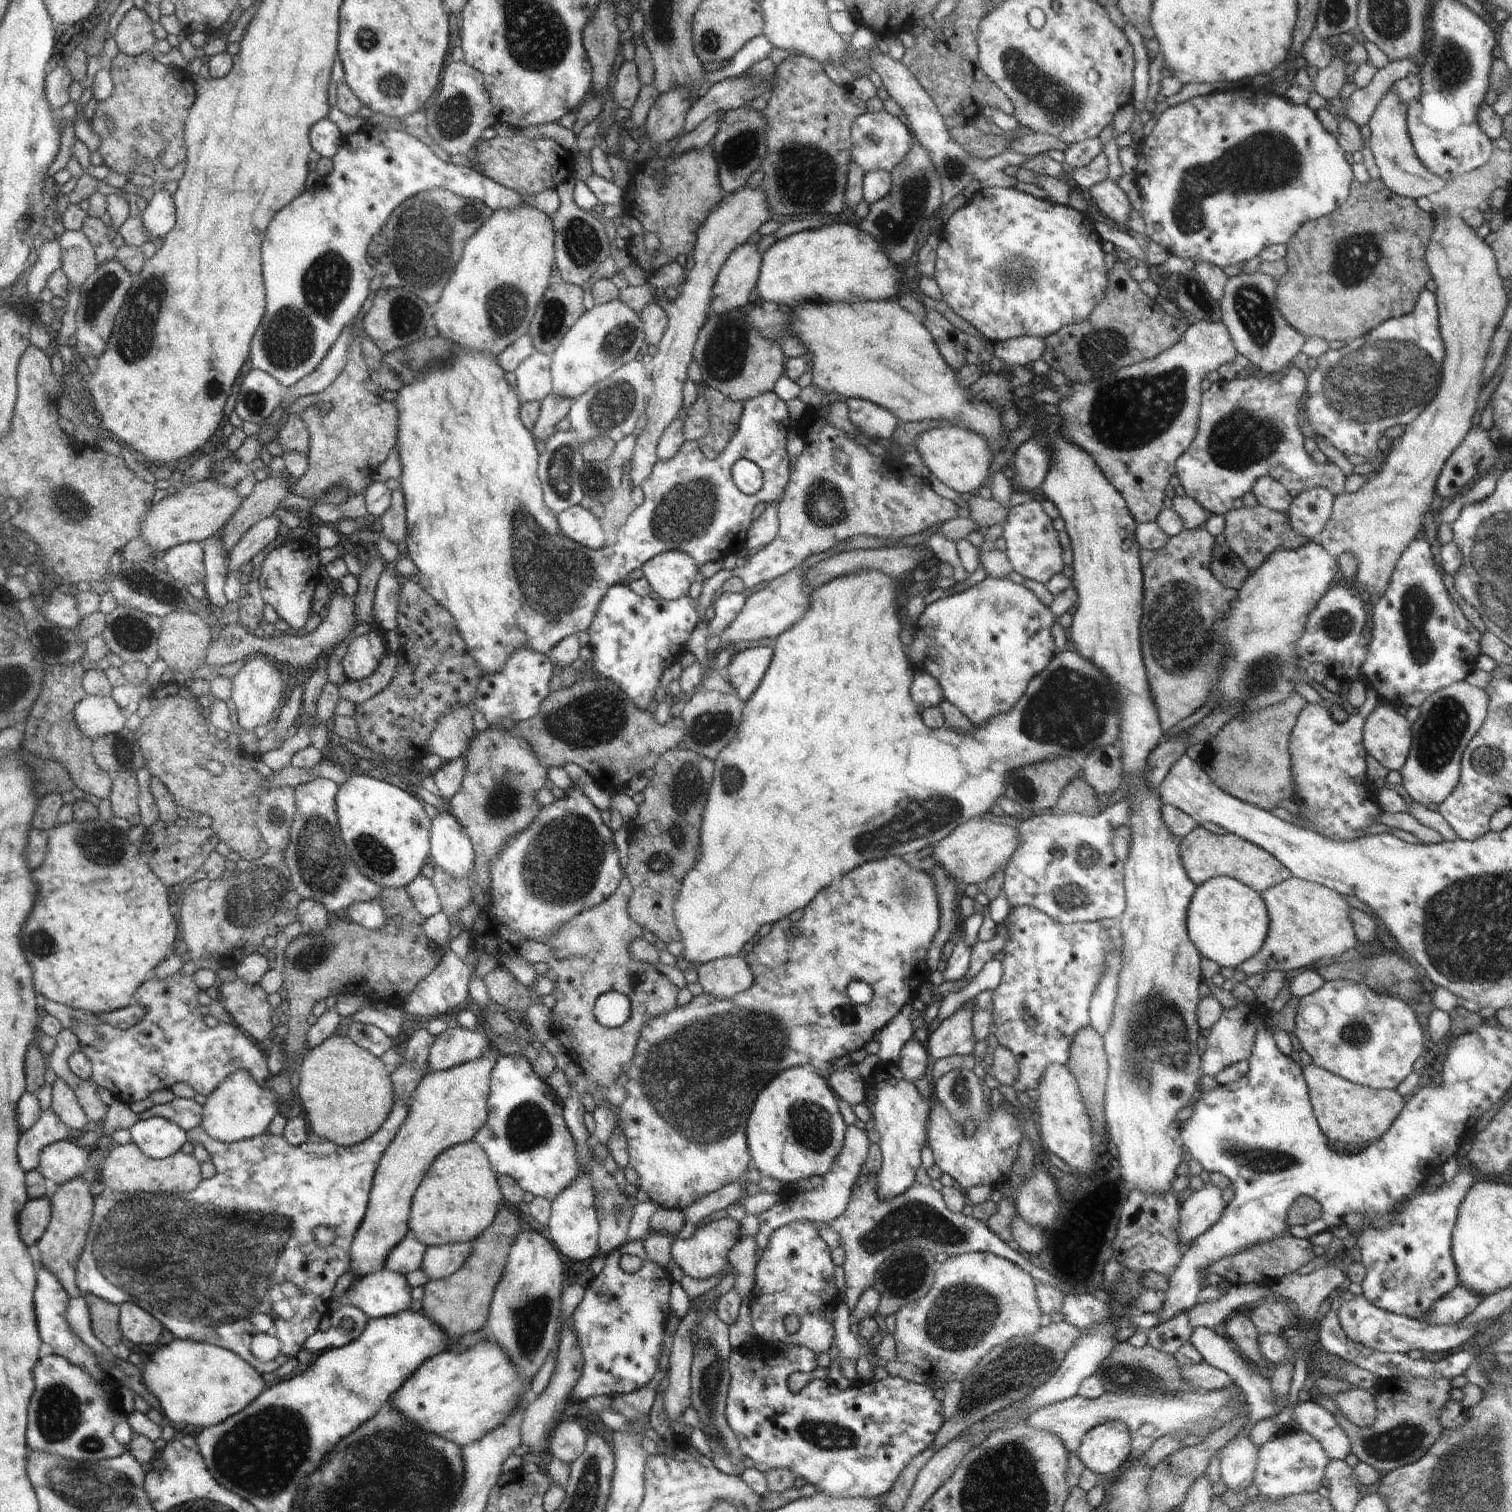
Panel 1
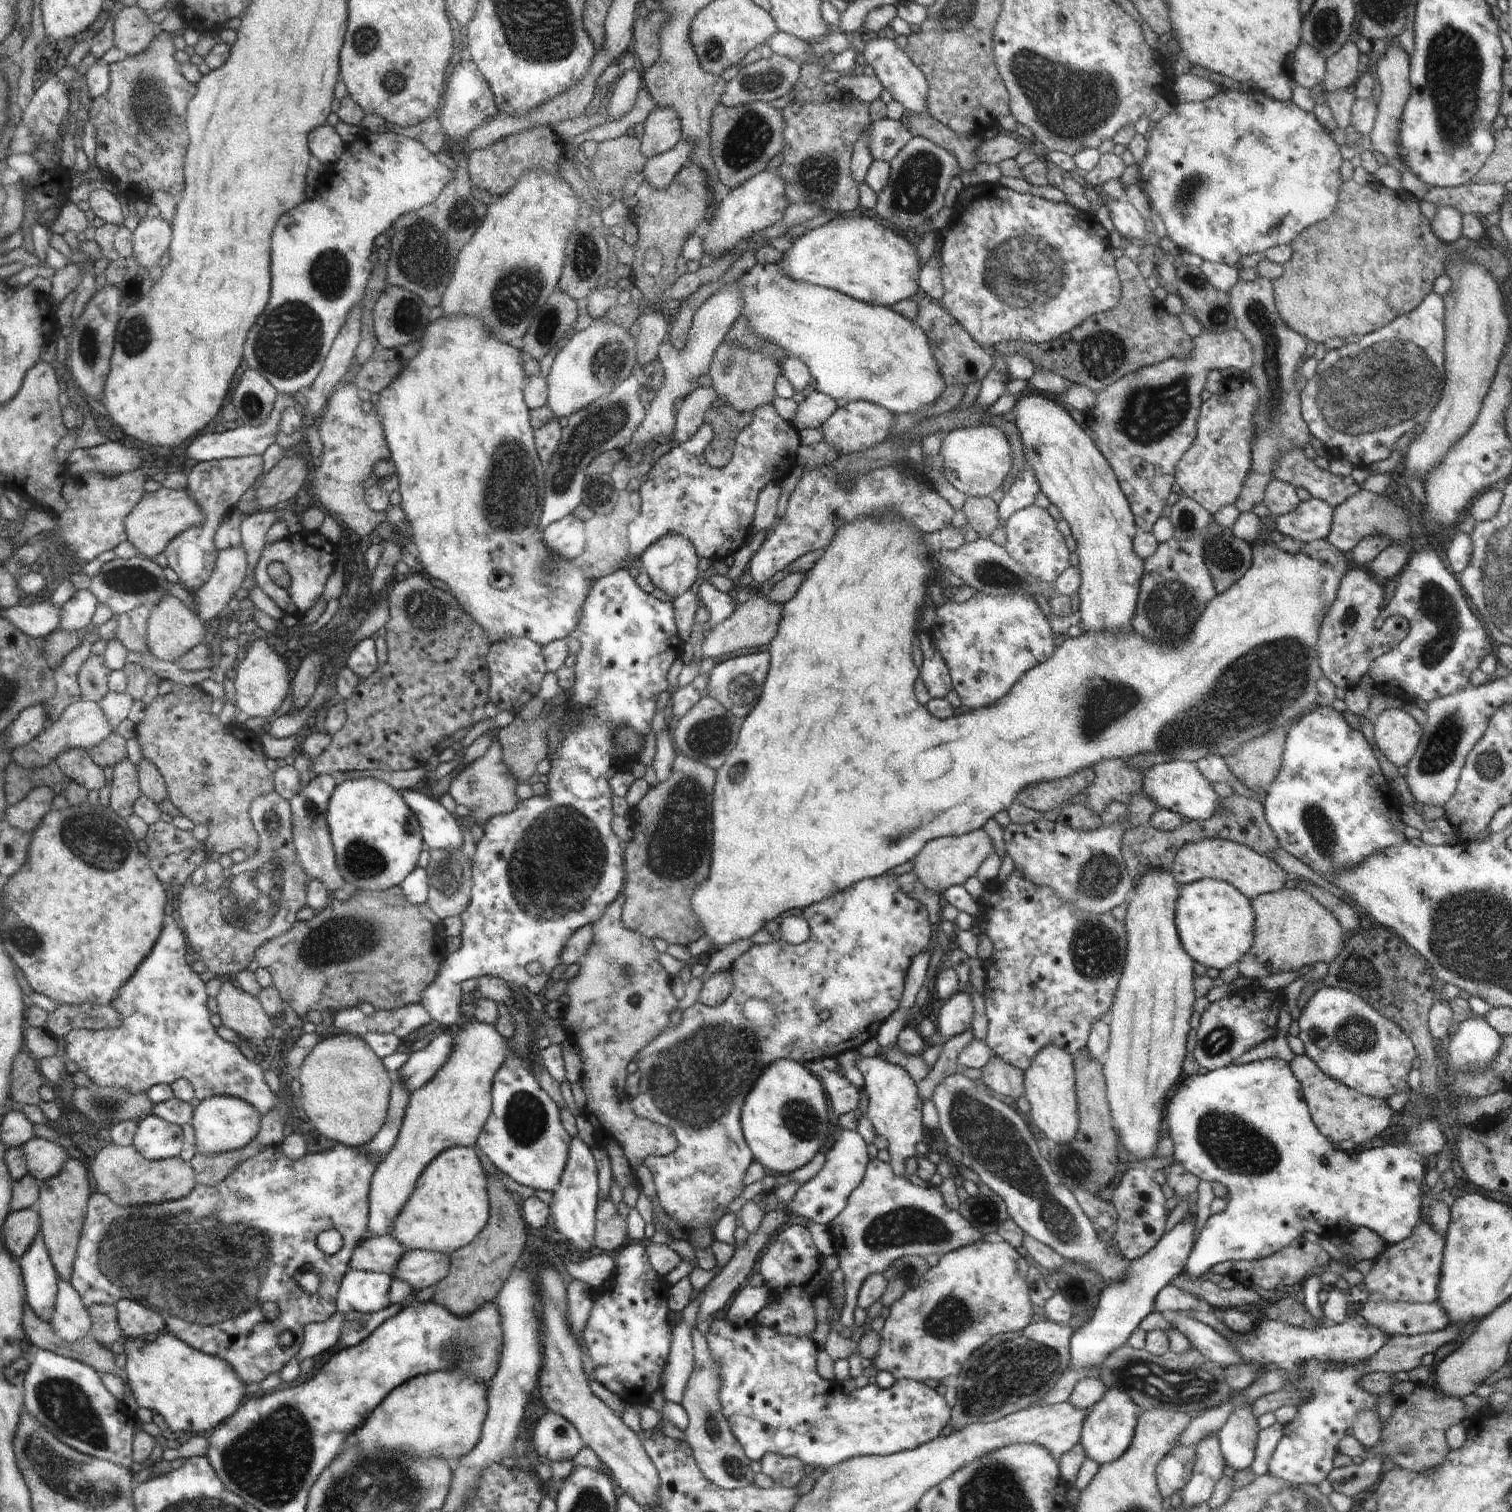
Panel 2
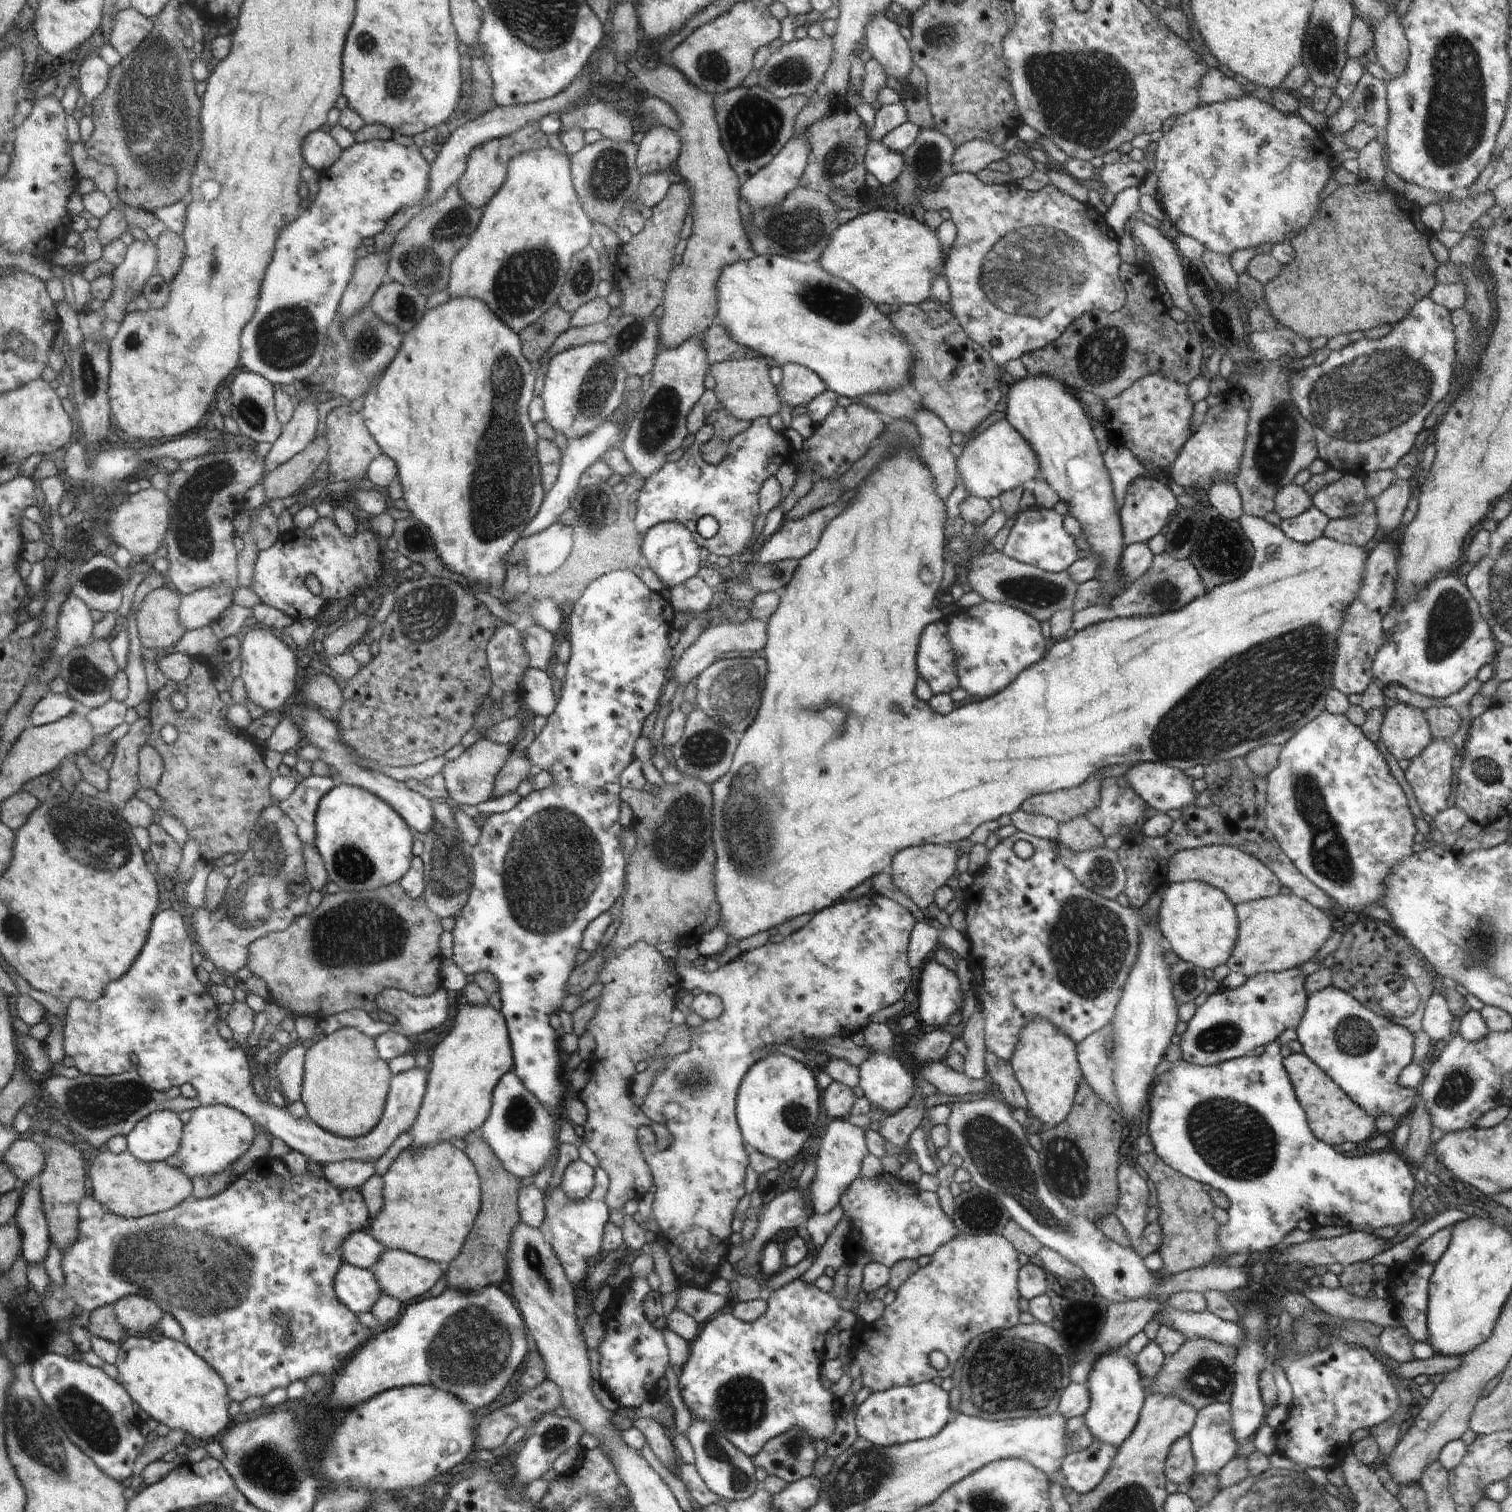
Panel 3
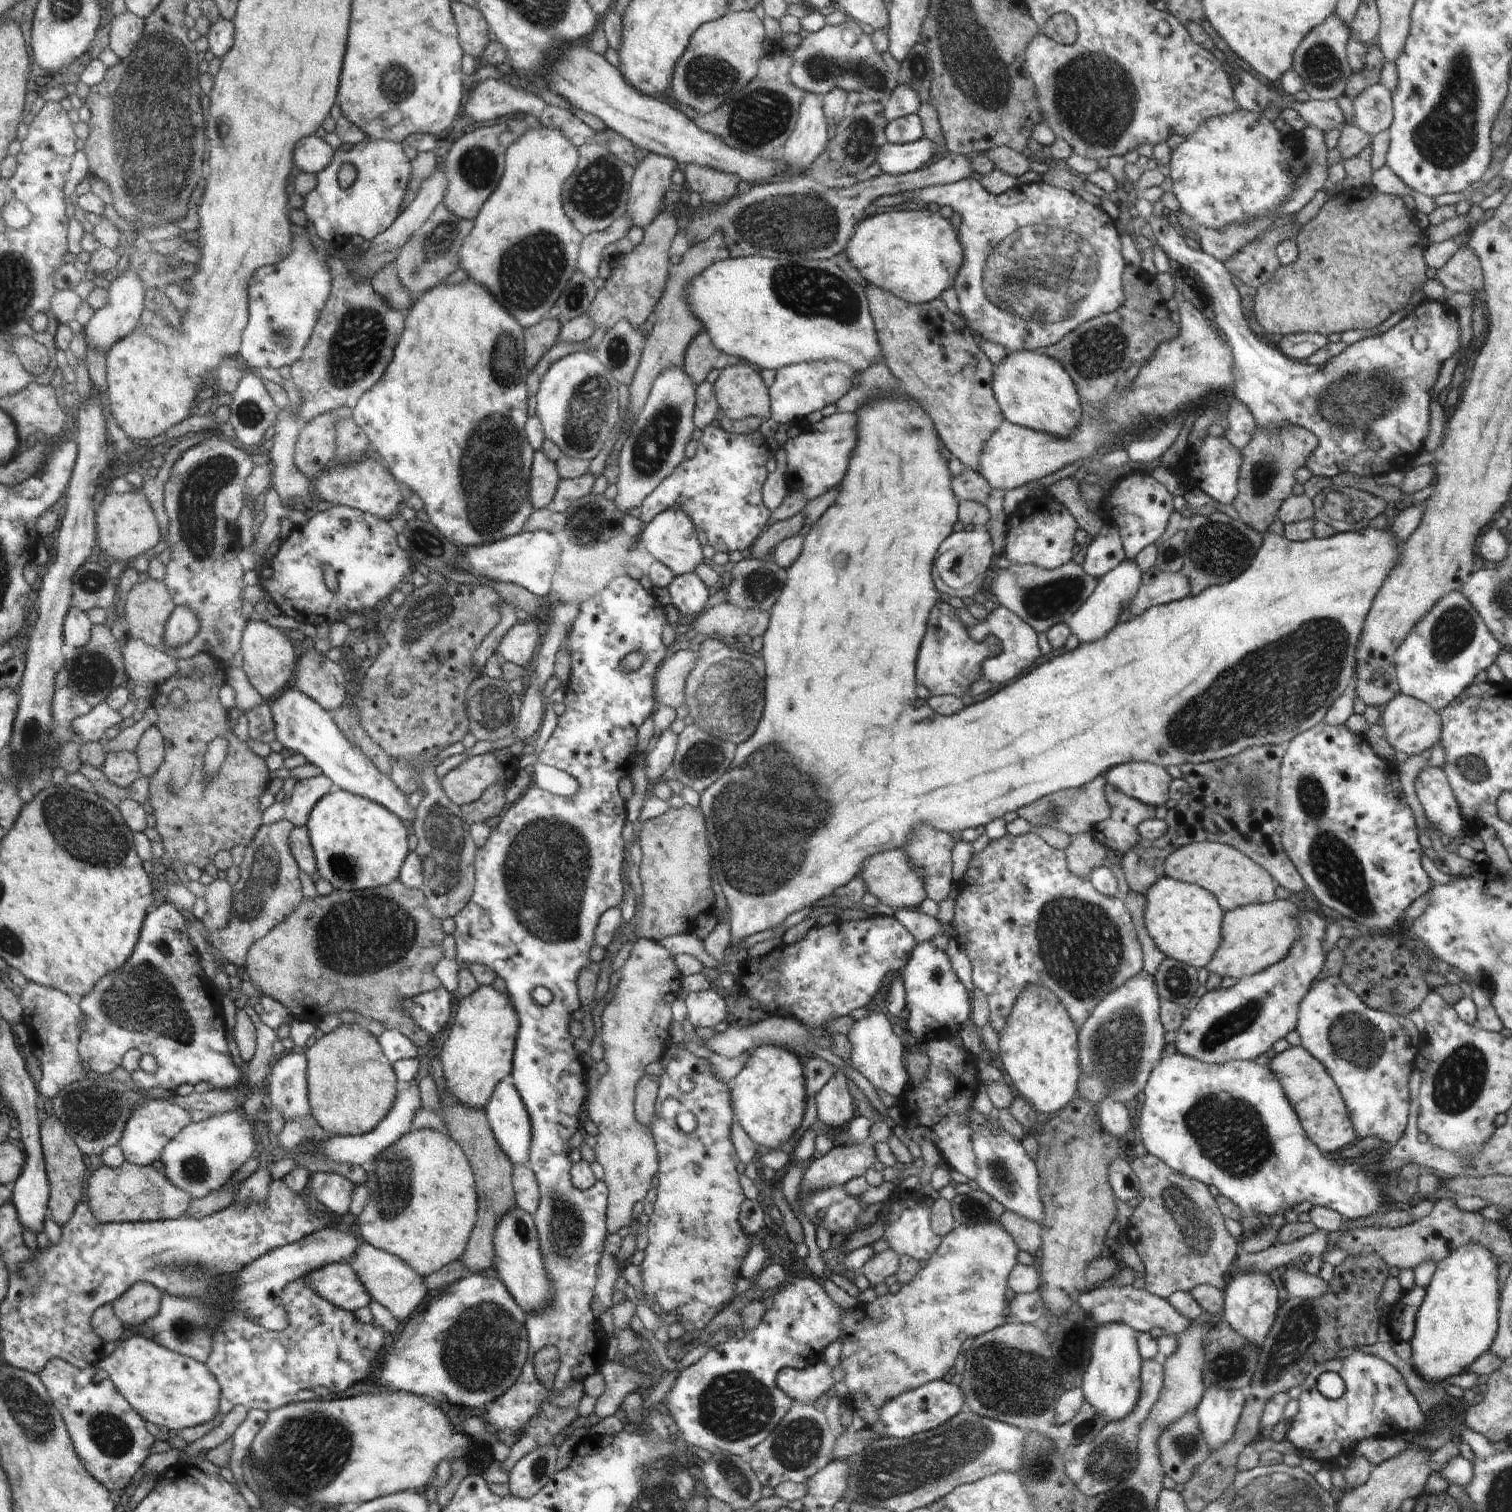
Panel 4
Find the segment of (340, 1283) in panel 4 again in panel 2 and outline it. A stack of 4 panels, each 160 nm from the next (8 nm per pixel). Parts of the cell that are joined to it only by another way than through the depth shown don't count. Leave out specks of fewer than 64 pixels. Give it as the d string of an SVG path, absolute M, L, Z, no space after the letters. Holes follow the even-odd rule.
M350 1268L341 1282L338 1310L372 1314L388 1308L393 1279L389 1274Z

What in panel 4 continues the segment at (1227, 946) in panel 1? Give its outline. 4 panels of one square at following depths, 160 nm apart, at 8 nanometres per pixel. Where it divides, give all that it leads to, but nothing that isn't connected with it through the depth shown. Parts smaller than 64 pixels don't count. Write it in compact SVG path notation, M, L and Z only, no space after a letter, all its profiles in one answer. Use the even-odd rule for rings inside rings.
M1161 876L1146 891L1144 924L1162 954L1199 970L1205 968L1221 943L1224 911L1217 898L1201 886Z

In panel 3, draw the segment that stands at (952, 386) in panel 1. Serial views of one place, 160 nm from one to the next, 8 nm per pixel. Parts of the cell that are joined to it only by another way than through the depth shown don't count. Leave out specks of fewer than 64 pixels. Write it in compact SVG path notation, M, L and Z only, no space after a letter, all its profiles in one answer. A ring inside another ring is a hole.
M757 255L747 261L734 261L732 264L726 265L724 270L722 270L720 280L718 280L716 296L718 302L718 322L727 329L728 334L734 342L750 348L752 353L758 352L761 359L766 357L771 358L778 366L796 363L809 367L817 375L821 375L828 390L834 391L839 396L846 396L846 398L854 400L856 397L864 397L868 393L881 393L888 389L900 389L903 384L912 380L912 370L914 364L916 364L916 354L914 354L913 346L909 340L896 330L892 320L880 312L875 303L866 295L863 295L861 291L845 280L836 278L830 271L824 270L824 267L818 261L803 263L780 255Z

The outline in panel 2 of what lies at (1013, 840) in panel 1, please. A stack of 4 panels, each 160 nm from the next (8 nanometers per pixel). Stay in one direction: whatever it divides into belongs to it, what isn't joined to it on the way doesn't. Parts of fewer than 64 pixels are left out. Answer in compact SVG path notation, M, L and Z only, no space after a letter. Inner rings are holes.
M975 830L972 834L959 837L938 837L930 841L921 852L913 858L913 874L916 875L926 889L937 893L954 884L964 884L971 876L976 876L976 870L988 854L994 852L988 834L982 830Z

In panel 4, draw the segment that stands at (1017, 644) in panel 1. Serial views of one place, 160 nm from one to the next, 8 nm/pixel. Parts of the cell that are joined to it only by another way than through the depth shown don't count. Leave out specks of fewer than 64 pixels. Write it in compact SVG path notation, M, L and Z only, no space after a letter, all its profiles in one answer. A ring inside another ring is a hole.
M1002 605L993 613L988 614L986 620L979 621L974 628L970 627L969 635L976 642L986 640L988 636L994 636L1002 643L1000 654L987 658L985 664L981 666L981 676L993 682L995 686L1005 685L1006 682L1013 681L1020 674L1024 674L1038 660L1038 656L1042 654L1040 648L1038 648L1038 634L1036 634L1036 630Z

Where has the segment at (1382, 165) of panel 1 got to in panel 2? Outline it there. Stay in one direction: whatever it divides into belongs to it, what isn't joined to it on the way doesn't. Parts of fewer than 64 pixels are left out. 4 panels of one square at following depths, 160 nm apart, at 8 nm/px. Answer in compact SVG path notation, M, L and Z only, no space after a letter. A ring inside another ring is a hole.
M1388 41L1387 46L1379 56L1379 59L1373 64L1373 75L1380 83L1382 89L1382 101L1377 107L1377 117L1374 121L1374 128L1370 134L1370 142L1372 143L1372 150L1384 154L1388 158L1391 166L1400 170L1404 185L1404 193L1413 195L1416 199L1422 200L1426 191L1430 186L1419 181L1414 173L1409 171L1409 168L1403 163L1398 154L1397 147L1397 130L1399 120L1403 111L1403 106L1406 104L1410 96L1412 87L1409 81L1410 63L1409 55L1396 41Z

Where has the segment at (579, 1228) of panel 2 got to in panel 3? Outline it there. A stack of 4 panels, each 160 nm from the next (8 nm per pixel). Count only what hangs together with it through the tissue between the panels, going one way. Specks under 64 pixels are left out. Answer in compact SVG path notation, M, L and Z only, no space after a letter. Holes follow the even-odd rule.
M581 1159L572 1162L562 1176L561 1187L571 1199L583 1199L591 1193L599 1171L594 1170Z

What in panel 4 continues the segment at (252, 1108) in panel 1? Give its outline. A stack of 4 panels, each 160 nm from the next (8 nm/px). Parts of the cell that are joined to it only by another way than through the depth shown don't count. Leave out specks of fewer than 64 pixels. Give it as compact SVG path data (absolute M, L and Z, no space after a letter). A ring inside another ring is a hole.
M242 1111L220 1113L205 1121L186 1125L164 1148L160 1160L165 1173L176 1186L193 1199L201 1199L226 1184L226 1180L252 1156L252 1126L240 1116Z

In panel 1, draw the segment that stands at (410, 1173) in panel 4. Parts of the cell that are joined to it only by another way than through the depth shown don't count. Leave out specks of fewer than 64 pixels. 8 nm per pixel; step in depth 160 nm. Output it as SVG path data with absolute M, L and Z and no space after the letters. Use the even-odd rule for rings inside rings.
M474 1140L457 1144L446 1149L434 1161L434 1170L426 1175L426 1182L422 1183L422 1190L418 1190L418 1198L413 1198L412 1212L409 1214L410 1236L414 1236L430 1245L445 1245L450 1243L470 1243L477 1237L482 1236L486 1229L497 1218L501 1208L502 1194L498 1188L496 1174L492 1172L492 1164L488 1164L488 1155L485 1150Z

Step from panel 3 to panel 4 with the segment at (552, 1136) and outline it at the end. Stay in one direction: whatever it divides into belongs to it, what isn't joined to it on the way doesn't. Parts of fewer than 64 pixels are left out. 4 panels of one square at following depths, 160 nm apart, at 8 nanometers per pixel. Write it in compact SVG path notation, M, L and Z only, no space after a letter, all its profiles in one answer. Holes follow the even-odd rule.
M506 1078L498 1086L498 1094L490 1097L490 1106L485 1106L485 1111L501 1149L515 1164L528 1162L533 1125L513 1078Z

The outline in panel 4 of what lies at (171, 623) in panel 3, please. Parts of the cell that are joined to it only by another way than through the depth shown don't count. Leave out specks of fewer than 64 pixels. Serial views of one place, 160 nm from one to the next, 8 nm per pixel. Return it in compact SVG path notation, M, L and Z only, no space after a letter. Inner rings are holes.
M154 579L139 581L131 590L125 608L129 637L141 638L148 646L163 648L165 626L176 608L173 595L164 582Z

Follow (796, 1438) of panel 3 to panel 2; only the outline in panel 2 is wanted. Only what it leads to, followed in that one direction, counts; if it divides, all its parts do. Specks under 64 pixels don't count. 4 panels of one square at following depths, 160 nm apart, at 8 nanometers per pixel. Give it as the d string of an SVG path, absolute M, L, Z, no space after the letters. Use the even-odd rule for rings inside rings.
M770 1453L761 1458L761 1473L786 1488L798 1486L805 1476L803 1470L804 1463L798 1457Z

